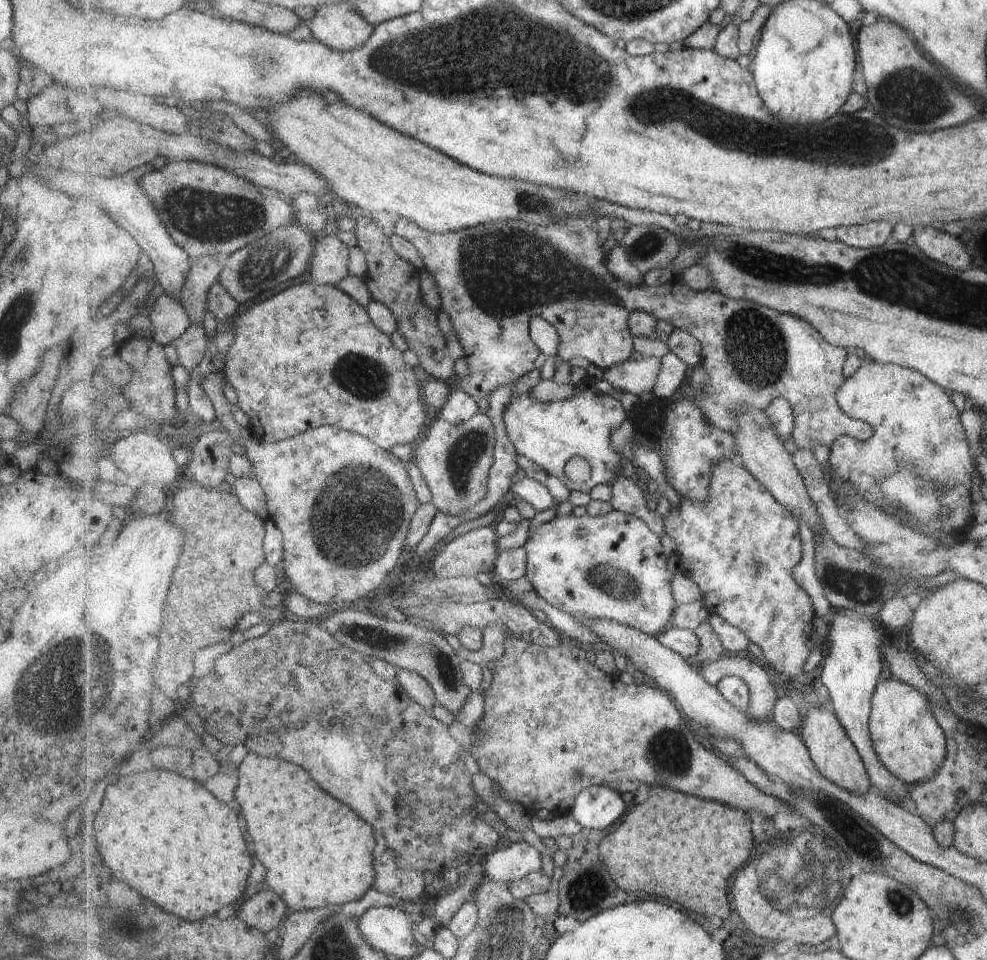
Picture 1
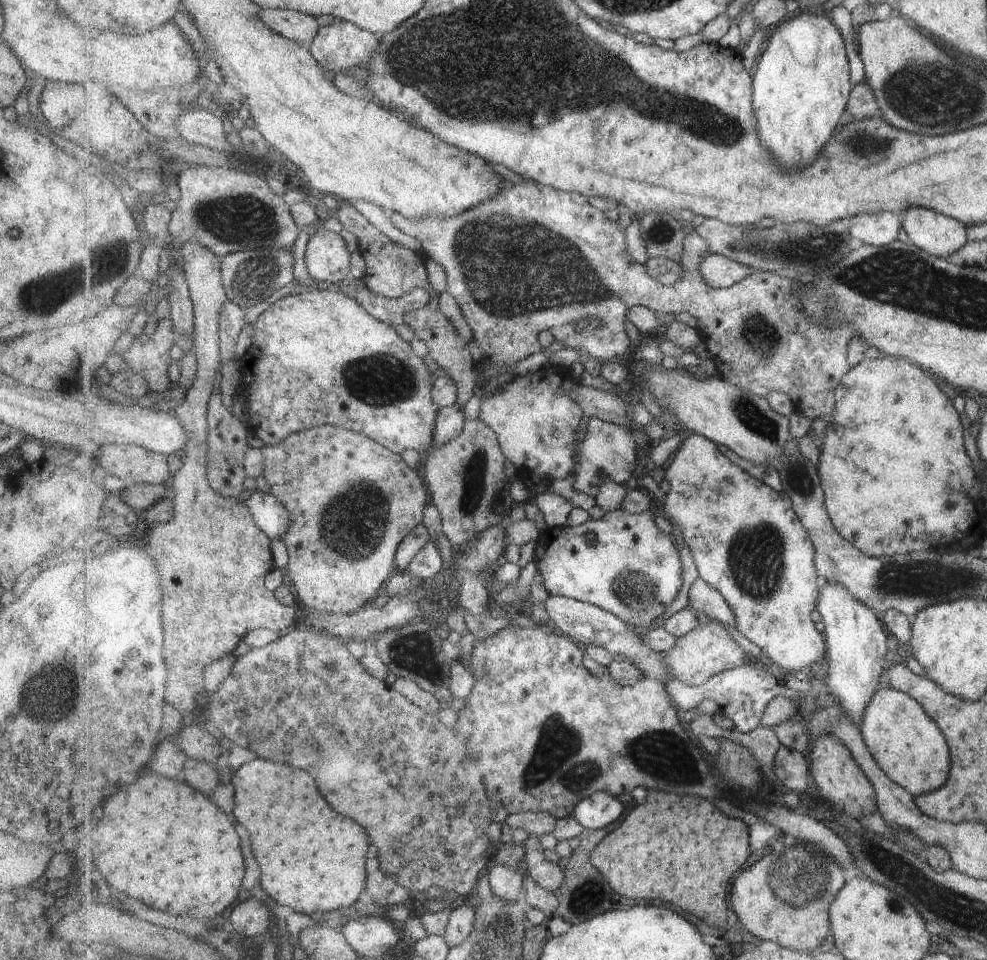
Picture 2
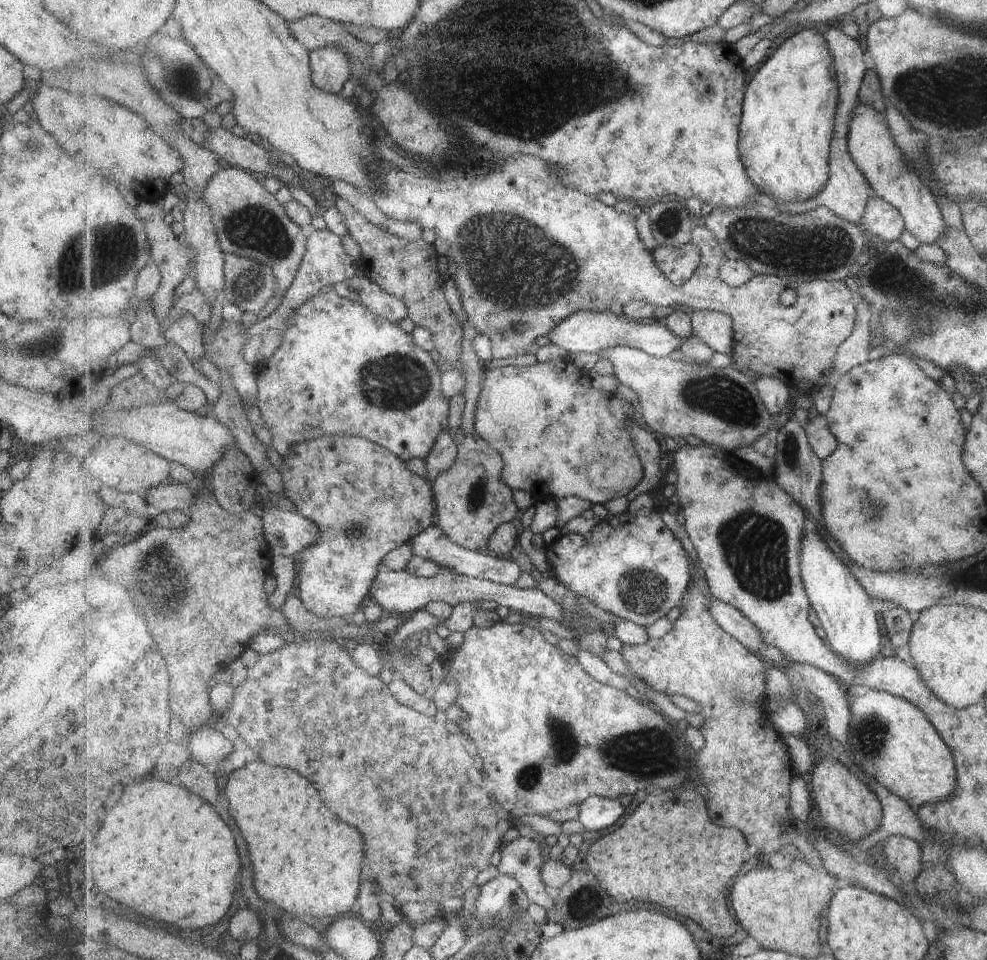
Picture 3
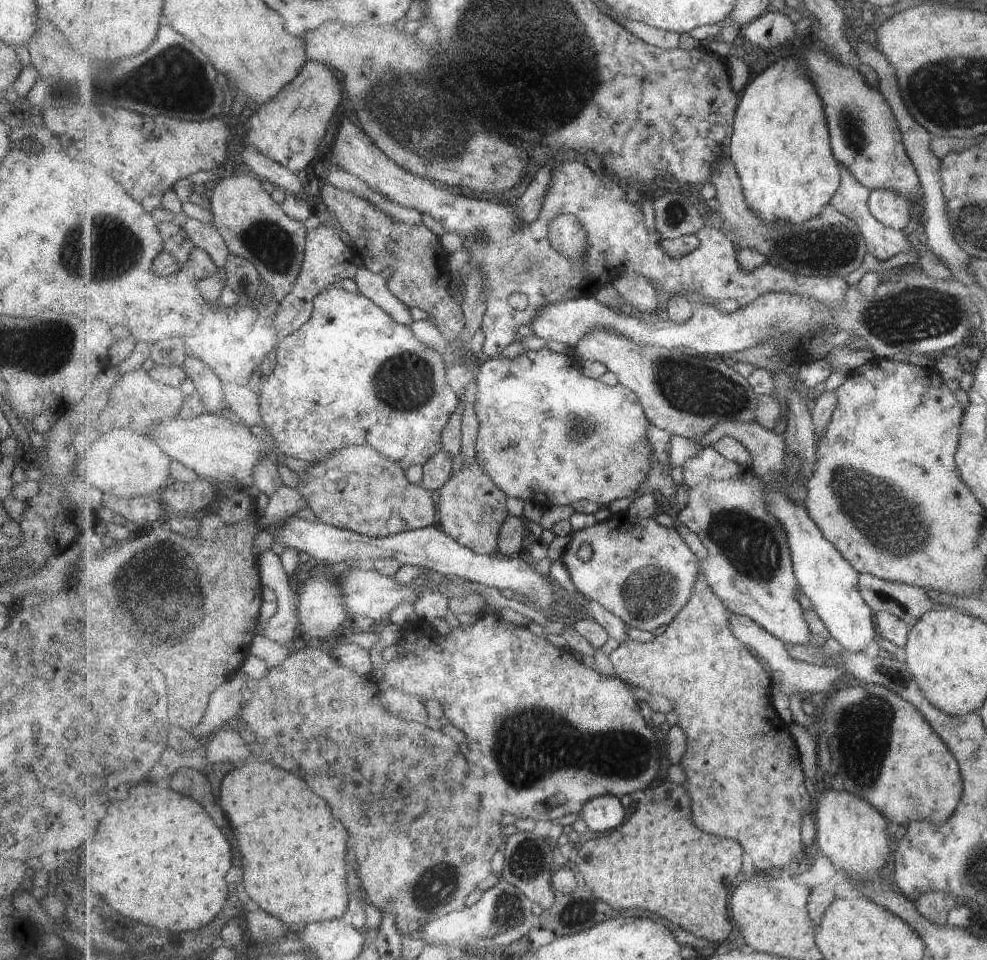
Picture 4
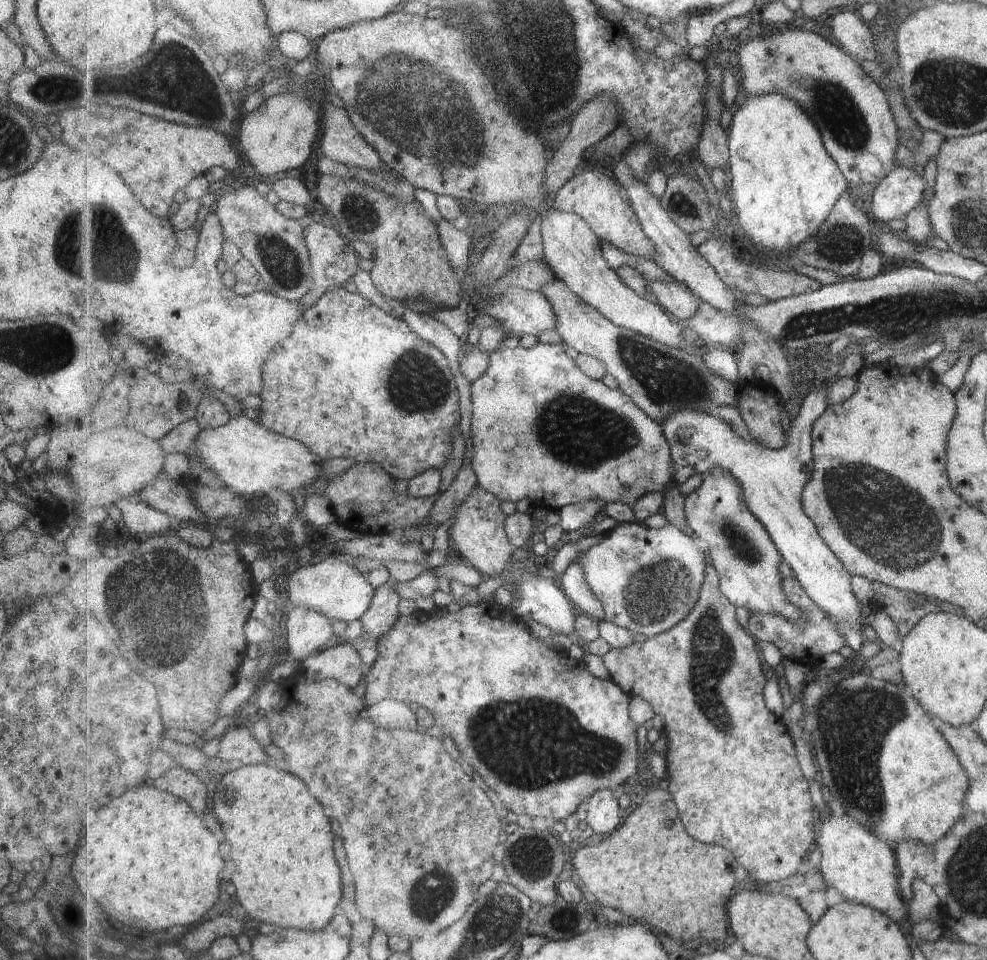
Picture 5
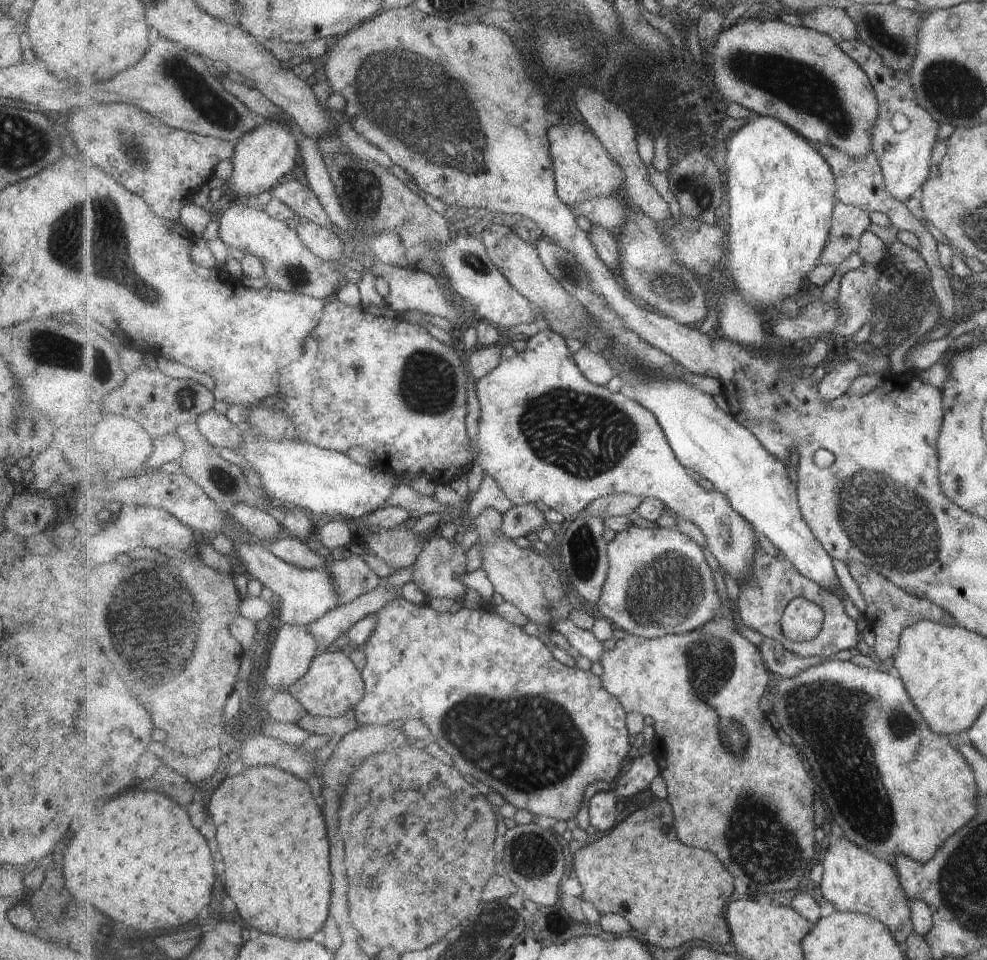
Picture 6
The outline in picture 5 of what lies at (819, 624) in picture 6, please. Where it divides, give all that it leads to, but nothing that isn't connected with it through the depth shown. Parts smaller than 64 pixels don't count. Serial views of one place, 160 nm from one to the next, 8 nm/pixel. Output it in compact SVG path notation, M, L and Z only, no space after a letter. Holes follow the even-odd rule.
M537 341L528 349L519 346L513 349L502 347L490 354L490 365L487 372L472 383L472 469L478 476L479 486L493 493L501 502L511 500L515 503L529 498L535 507L545 507L551 511L560 511L563 507L585 501L621 502L631 507L646 494L664 494L670 488L671 474L675 466L672 462L670 444L664 435L661 424L641 410L641 407L623 389L608 388L603 382L587 376L576 360L565 352L566 347L567 344L563 342L543 343ZM723 467L706 472L703 474L703 486L685 498L688 525L695 531L697 540L710 551L724 595L736 608L785 616L793 624L801 626L804 610L791 603L784 591L784 578L779 570L784 556L777 550L765 525L749 510L741 483L732 473Z

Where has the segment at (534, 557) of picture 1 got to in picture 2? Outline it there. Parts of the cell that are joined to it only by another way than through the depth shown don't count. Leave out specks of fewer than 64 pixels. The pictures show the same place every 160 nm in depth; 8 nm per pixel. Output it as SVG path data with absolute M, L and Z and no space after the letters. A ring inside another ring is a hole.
M617 509L608 512L598 521L589 518L578 527L543 530L541 538L535 544L532 568L541 572L543 584L549 594L601 607L627 624L647 628L651 622L665 614L665 610L673 604L683 586L683 566L674 541L671 534L659 530L659 526L655 524L655 514L650 510L634 515ZM589 534L594 534L594 545L589 542Z

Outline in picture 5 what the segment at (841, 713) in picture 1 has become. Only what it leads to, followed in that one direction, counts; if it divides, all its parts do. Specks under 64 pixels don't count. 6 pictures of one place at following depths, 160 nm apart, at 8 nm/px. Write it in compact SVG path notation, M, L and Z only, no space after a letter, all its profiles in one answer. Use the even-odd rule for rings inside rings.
M815 384L807 394L800 413L791 422L785 422L786 444L781 449L769 449L742 439L742 436L739 436L723 419L698 410L679 411L672 416L672 419L663 421L661 426L670 444L672 462L675 467L691 465L702 476L717 467L723 467L741 483L744 490L744 501L748 504L749 510L753 513L753 516L757 517L757 520L761 521L761 524L765 525L765 528L772 536L773 542L776 544L777 550L784 556L784 560L794 571L793 574L804 585L809 596L812 596L812 599L831 618L836 620L838 628L847 639L848 646L855 653L859 653L865 646L866 638L863 635L863 628L865 628L867 621L861 618L860 600L853 592L853 574L848 571L848 568L845 568L841 559L835 555L832 548L829 548L829 545L824 541L817 525L809 518L808 513L804 511L802 501L805 485L812 478L816 465L812 432L817 420L827 410L827 406L827 388L822 388Z

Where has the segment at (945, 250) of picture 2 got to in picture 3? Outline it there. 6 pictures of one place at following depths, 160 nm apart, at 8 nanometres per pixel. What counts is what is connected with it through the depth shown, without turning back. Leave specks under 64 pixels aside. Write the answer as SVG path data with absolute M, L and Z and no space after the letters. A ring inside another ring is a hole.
M859 102L853 109L849 123L848 149L855 164L868 180L869 187L883 200L888 201L903 217L904 229L909 231L920 243L936 244L945 232L945 223L937 208L932 193L921 178L906 163L899 146L892 139L888 125L878 116L870 104Z

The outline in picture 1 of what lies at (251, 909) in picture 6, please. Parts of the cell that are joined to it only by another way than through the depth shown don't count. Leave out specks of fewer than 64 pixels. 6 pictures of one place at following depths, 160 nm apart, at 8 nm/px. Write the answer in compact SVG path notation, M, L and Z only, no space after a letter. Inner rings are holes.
M250 752L238 770L237 802L255 842L255 854L269 870L267 884L285 900L289 910L310 911L341 906L363 898L375 882L373 850L377 842L373 826L349 806L319 788L307 770L289 761L273 760Z

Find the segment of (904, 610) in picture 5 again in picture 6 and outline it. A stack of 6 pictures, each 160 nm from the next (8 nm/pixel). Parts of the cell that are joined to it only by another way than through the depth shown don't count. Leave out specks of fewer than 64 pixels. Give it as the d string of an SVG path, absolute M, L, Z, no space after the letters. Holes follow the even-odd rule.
M853 561L847 566L852 578L858 585L858 588L867 602L867 613L869 622L875 634L875 642L872 646L874 656L880 661L884 661L896 654L899 647L899 638L903 634L905 627L917 621L933 621L942 625L957 625L952 616L937 607L931 601L924 598L918 598L910 593L906 593L904 589L897 588L892 581L888 581L885 577L877 574L873 567L868 567L859 561Z

